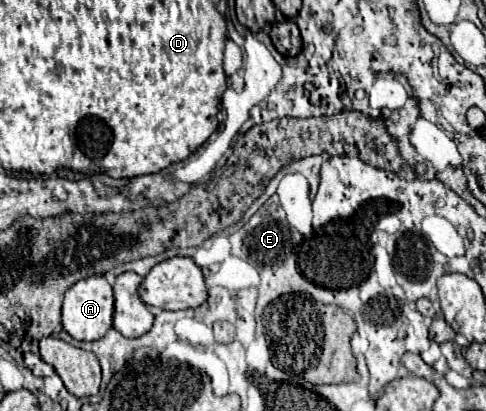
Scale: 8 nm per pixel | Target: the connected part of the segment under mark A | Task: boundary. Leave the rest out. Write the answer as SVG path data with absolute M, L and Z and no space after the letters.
M90 276L86 280L80 280L72 288L68 288L64 296L62 324L64 324L64 330L74 340L86 340L86 342L100 340L112 328L112 314L114 314L112 286L104 276Z

